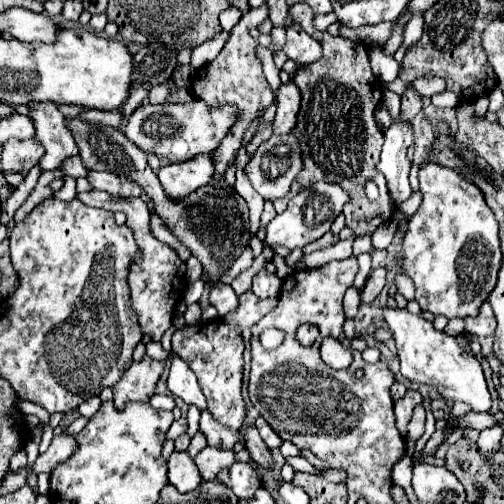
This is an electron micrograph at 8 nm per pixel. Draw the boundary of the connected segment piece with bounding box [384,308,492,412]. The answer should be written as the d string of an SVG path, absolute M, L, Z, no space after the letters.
M386 308L384 318L394 334L400 360L400 374L406 380L434 388L444 400L466 402L474 412L490 410L492 398L484 380L482 366L476 356L462 350L454 336L448 336L446 332L436 332L432 322L426 322L422 316L412 316L410 312L400 308Z

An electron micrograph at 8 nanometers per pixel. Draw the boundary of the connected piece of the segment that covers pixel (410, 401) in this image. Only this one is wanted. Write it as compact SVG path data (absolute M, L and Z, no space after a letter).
M404 396L400 400L396 400L396 406L394 406L394 414L396 414L396 426L400 430L402 436L406 436L406 426L412 418L412 408L422 404L422 396L416 396L416 398L410 398L410 396Z

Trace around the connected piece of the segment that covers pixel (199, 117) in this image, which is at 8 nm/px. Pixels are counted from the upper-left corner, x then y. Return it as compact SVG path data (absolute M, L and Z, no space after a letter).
M202 100L186 102L186 104L142 104L128 120L128 128L124 134L132 144L142 148L144 152L156 154L164 162L186 162L196 154L212 152L218 148L226 132L236 120L236 108L210 108Z

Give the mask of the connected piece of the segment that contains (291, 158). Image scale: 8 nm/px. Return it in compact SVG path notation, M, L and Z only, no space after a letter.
M292 134L286 136L272 136L260 148L252 154L250 162L246 164L246 176L252 182L254 190L264 198L264 200L276 200L288 194L292 180L302 168L302 158L300 158L300 146Z

